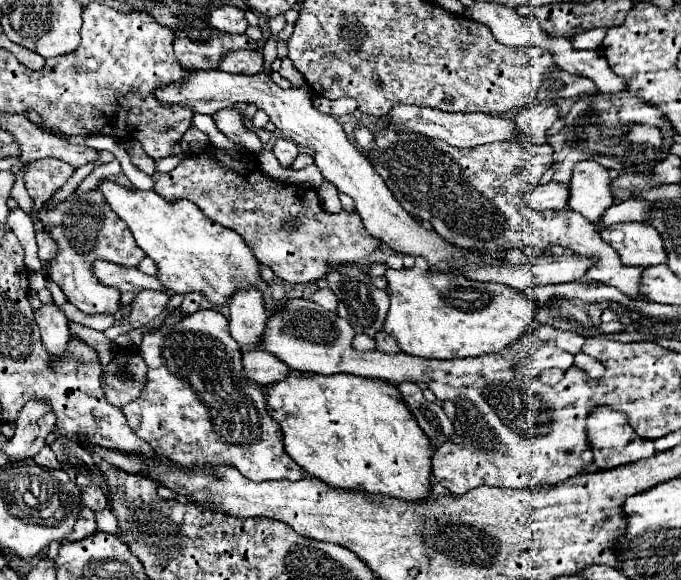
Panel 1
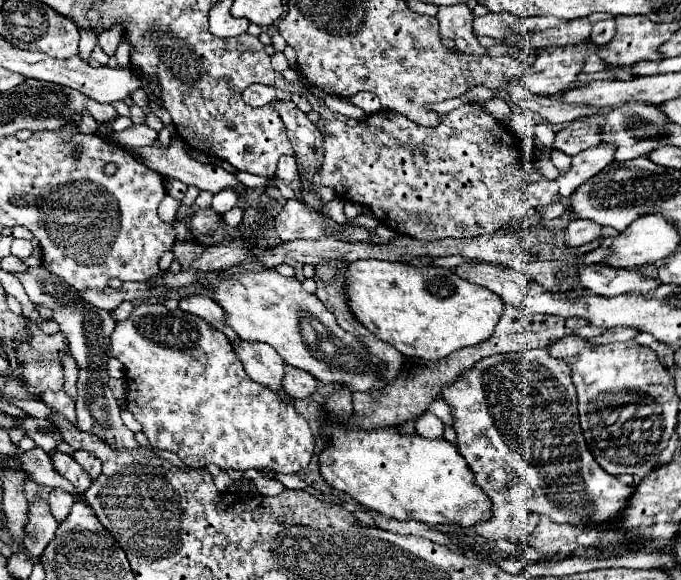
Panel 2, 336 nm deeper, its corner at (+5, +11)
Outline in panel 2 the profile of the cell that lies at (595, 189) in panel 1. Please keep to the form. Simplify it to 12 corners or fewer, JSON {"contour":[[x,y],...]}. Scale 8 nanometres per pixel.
{"contour":[[597,117],[557,131],[553,147],[573,157],[601,143]]}

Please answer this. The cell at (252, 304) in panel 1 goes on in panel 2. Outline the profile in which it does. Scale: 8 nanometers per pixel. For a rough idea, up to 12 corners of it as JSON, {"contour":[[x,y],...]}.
{"contour":[[259,341],[233,343],[253,381],[281,389],[285,361]]}

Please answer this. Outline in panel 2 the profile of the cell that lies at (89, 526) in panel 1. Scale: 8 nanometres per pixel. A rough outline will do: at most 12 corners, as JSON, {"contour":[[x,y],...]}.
{"contour":[[53,489],[49,507],[59,523],[67,519],[73,495]]}

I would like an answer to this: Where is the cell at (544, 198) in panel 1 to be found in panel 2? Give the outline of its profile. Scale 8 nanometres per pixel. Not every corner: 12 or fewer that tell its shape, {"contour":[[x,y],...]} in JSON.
{"contour":[[601,143],[573,157],[559,173],[559,195],[569,199],[579,185],[613,161],[613,147]]}

